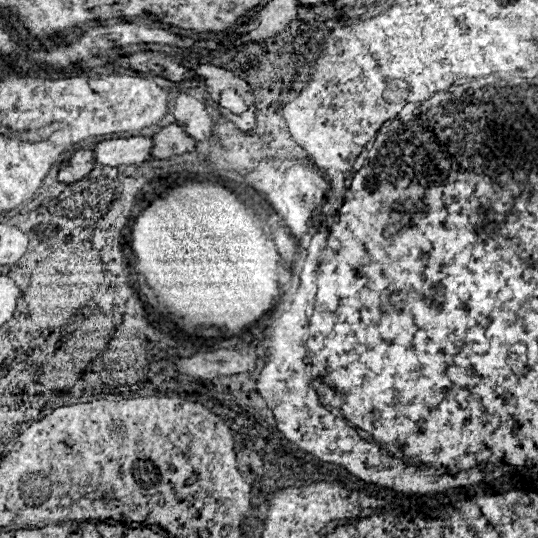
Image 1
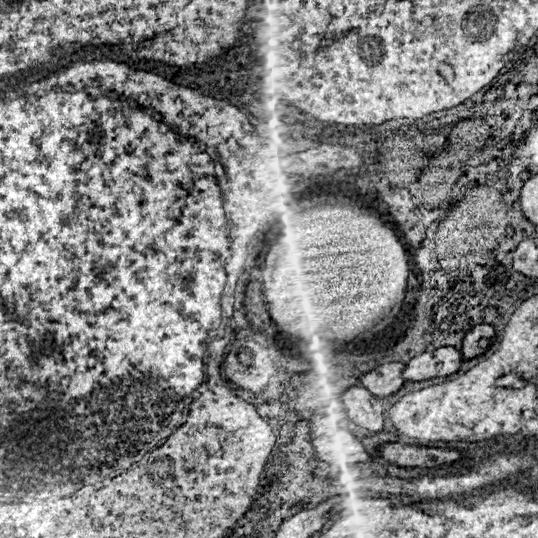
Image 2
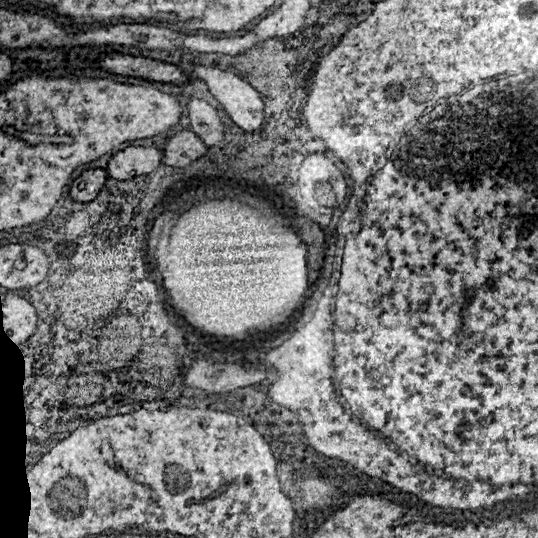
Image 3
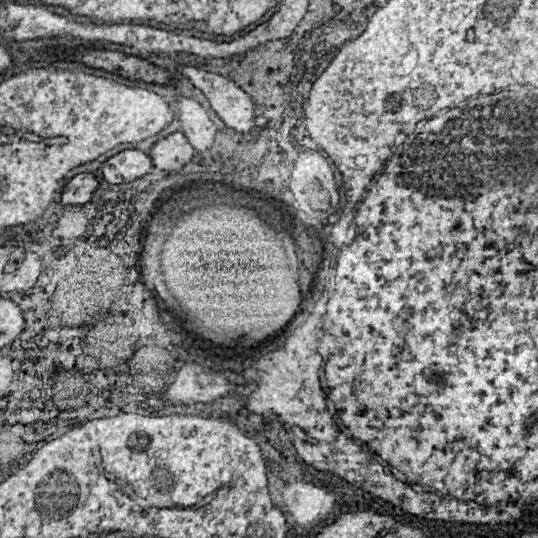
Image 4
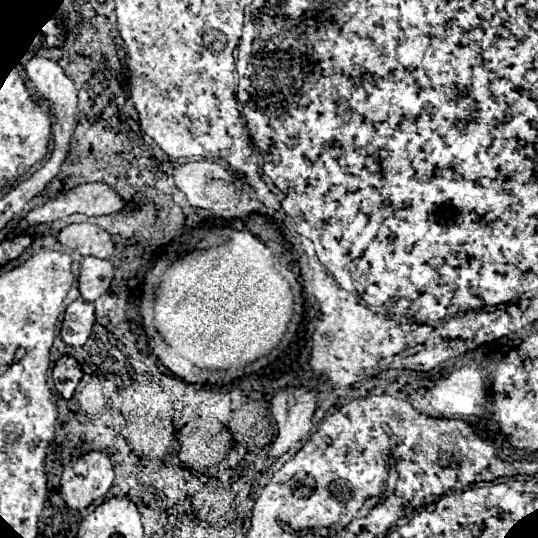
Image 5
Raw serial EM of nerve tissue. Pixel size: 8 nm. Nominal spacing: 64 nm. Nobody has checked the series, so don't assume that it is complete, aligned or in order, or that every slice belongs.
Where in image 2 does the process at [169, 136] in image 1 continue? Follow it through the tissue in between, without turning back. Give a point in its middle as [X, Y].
[381, 381]

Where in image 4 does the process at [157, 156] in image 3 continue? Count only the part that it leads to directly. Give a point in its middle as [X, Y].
[127, 166]

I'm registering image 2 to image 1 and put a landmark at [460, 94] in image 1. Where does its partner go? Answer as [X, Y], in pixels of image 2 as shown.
[99, 471]

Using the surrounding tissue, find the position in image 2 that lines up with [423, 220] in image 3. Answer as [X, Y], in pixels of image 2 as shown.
[147, 343]

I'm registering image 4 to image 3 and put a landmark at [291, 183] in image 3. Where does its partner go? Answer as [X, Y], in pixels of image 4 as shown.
[288, 192]

